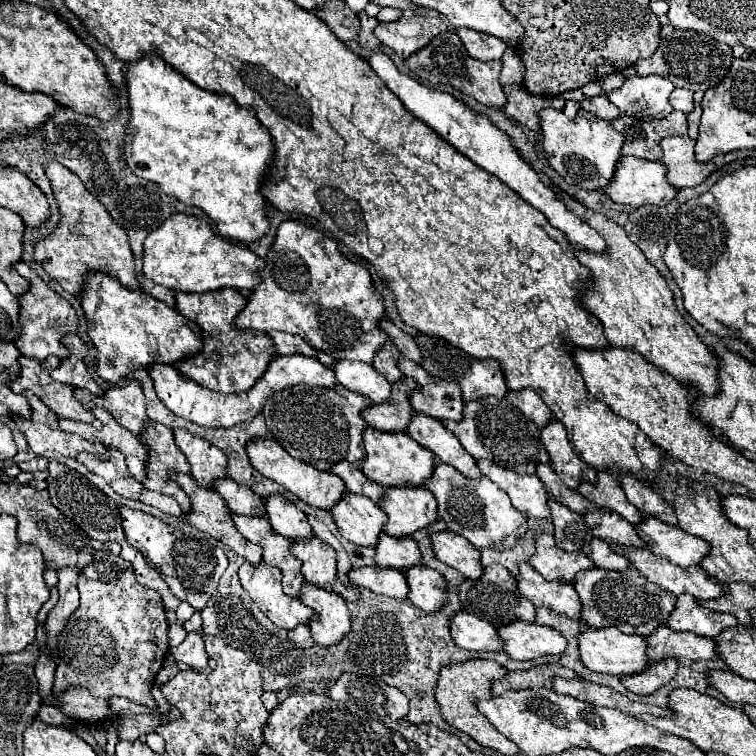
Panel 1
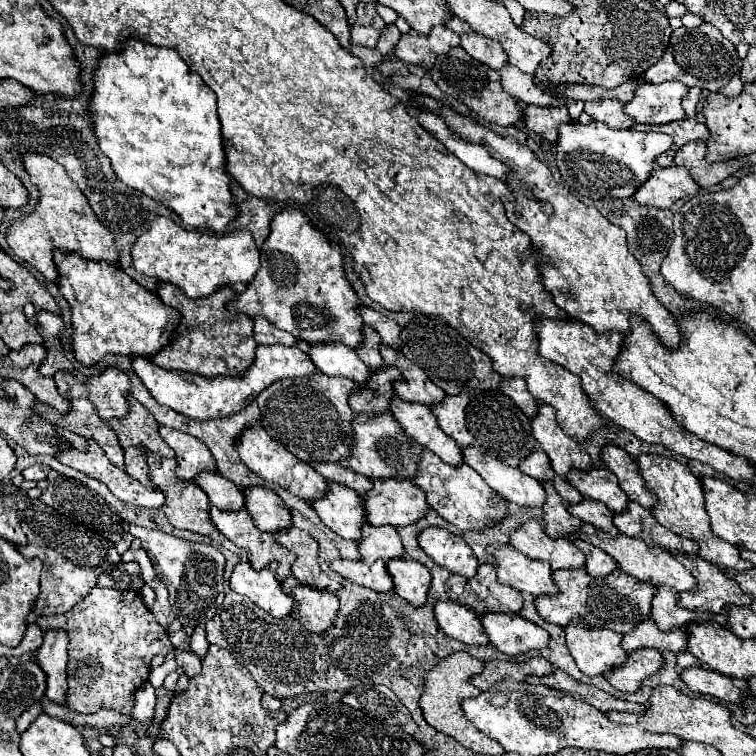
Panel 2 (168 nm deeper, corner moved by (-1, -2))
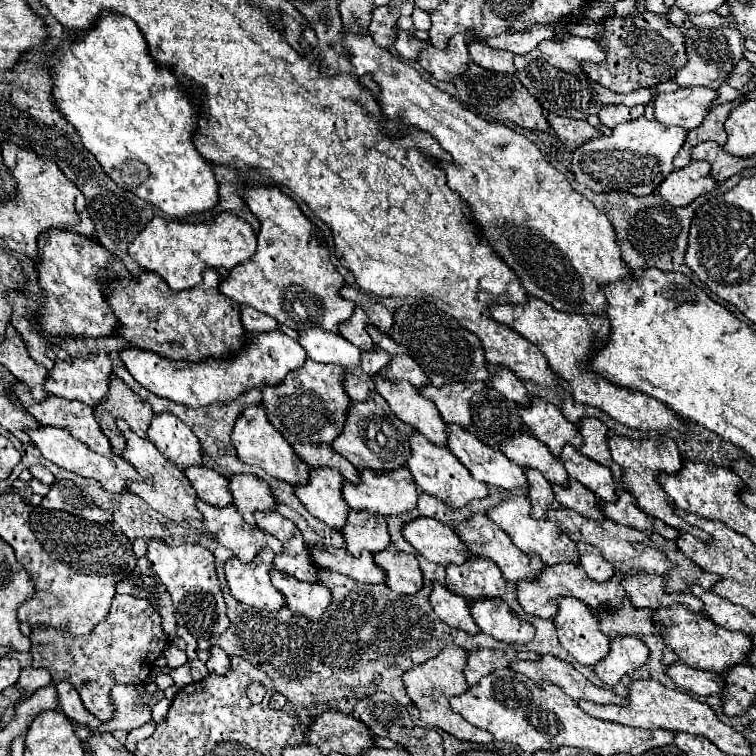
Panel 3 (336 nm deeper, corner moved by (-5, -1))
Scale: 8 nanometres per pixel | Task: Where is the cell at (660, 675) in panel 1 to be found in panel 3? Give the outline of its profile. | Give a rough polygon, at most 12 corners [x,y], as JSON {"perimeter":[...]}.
{"perimeter":[[636,636],[612,638],[594,672],[612,688],[650,658]]}

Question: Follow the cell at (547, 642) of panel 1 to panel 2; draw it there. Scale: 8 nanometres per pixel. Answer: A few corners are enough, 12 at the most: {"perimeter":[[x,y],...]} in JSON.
{"perimeter":[[486,613],[488,641],[506,655],[542,649],[550,635],[520,615]]}

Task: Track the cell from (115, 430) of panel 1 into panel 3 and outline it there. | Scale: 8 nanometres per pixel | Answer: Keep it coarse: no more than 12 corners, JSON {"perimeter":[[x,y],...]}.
{"perimeter":[[22,382],[16,396],[38,422],[66,428],[94,452],[114,458],[90,406],[48,396],[38,402]]}

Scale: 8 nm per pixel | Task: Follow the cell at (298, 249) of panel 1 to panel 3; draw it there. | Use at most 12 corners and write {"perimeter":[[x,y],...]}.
{"perimeter":[[238,190],[258,252],[220,292],[298,332],[340,334],[354,304],[300,206]]}

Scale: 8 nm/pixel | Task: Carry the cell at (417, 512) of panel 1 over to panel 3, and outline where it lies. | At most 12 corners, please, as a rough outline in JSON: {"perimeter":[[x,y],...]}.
{"perimeter":[[408,468],[364,470],[342,490],[352,510],[400,516],[416,508]]}

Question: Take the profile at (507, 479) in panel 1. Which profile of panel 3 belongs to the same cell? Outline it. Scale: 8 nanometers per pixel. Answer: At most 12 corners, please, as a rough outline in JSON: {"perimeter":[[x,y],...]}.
{"perimeter":[[448,426],[448,450],[480,482],[528,488],[500,450]]}

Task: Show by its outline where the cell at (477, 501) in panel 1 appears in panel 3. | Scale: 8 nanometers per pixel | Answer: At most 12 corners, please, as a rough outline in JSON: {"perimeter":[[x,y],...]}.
{"perimeter":[[412,434],[408,470],[422,492],[466,508],[488,496],[448,448]]}

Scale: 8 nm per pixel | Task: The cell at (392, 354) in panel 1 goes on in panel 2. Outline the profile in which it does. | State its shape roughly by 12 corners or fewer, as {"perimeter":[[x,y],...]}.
{"perimeter":[[362,325],[362,345],[356,347],[358,357],[370,369],[382,369],[378,333]]}

